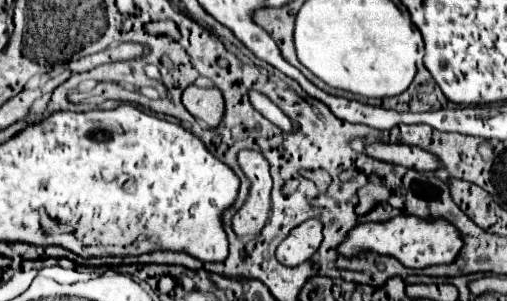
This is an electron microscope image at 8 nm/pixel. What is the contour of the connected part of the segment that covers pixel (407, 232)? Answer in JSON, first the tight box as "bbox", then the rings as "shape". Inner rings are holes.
{"bbox":[338,217,462,267],"shape":[[[394,217],[386,223],[366,223],[354,227],[348,237],[342,241],[338,251],[342,255],[356,255],[362,251],[374,251],[380,255],[392,255],[402,261],[406,267],[428,267],[452,263],[462,247],[462,239],[458,231],[444,219],[436,221],[420,221],[416,217]]]}

